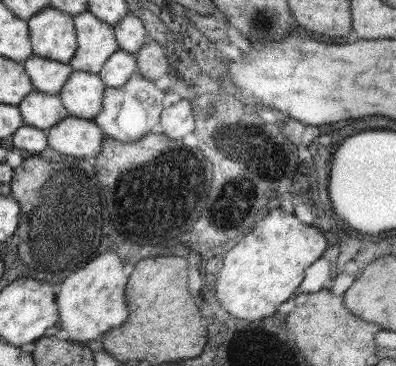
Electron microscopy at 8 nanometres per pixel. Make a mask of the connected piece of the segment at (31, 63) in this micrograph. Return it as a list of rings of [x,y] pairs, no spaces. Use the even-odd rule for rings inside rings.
[[[34,54],[25,59],[22,64],[33,89],[48,95],[57,94],[68,74],[73,70],[68,64],[44,59]]]

